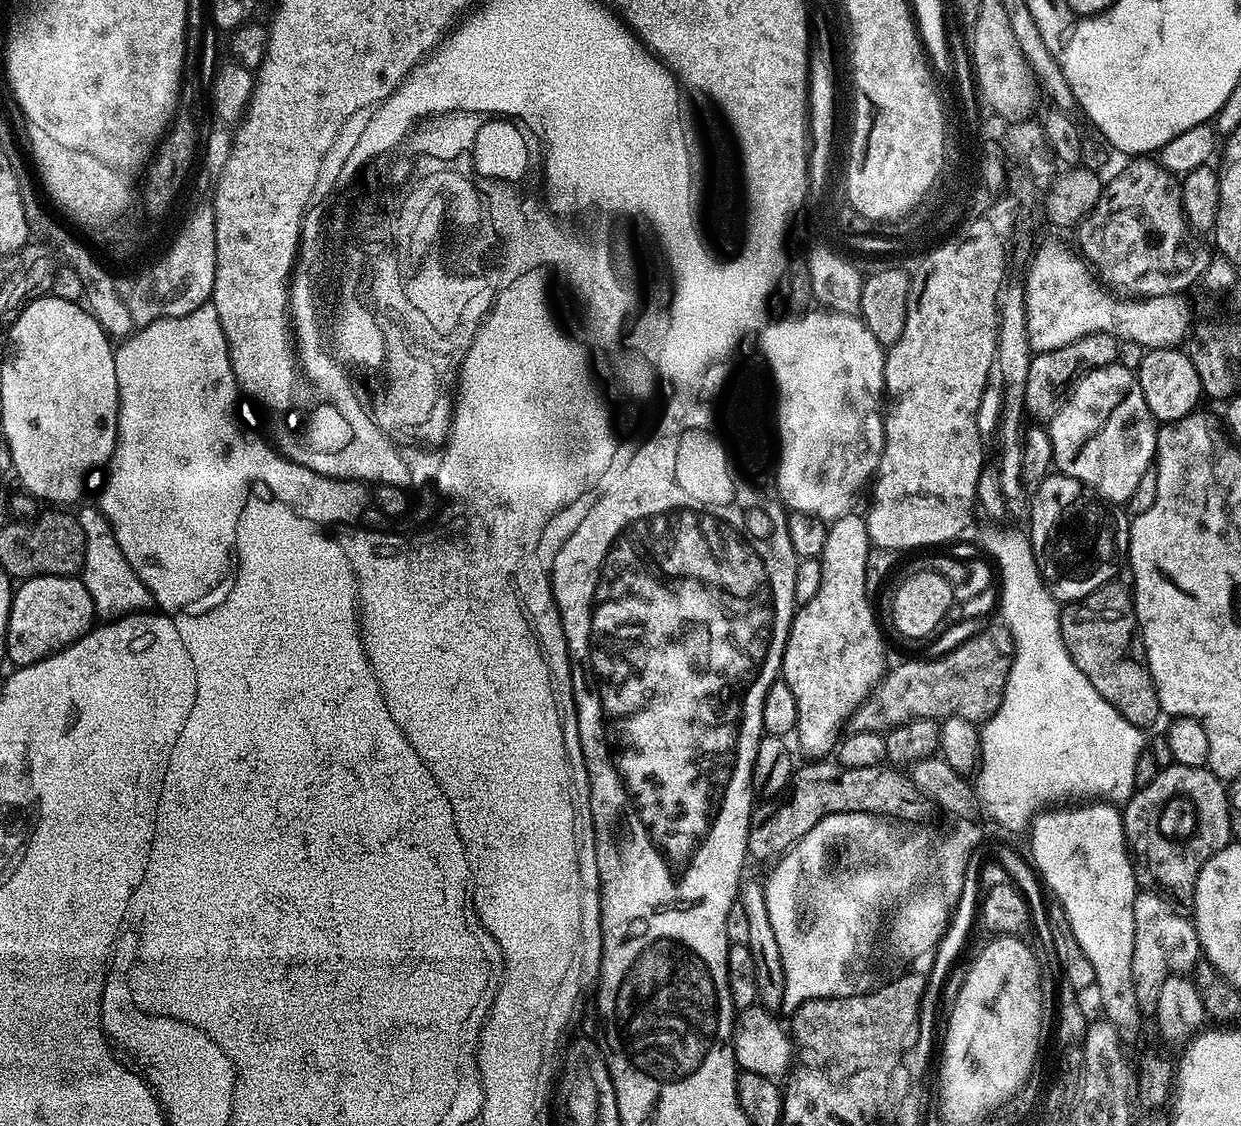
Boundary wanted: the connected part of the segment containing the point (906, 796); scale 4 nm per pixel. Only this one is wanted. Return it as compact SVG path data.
M804 762L795 769L792 774L792 781L788 787L776 797L774 802L764 802L753 807L752 821L750 822L750 834L748 835L748 855L754 861L768 860L779 857L788 851L792 845L798 843L804 835L822 818L830 814L862 814L872 815L879 818L893 816L896 820L911 822L915 817L928 817L932 813L932 807L925 800L925 795L912 780L911 775L905 774L895 766L887 763L875 764L874 766L858 766L857 768L842 768L835 762Z

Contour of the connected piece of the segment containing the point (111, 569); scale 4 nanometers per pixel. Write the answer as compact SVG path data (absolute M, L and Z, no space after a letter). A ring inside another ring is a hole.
M99 507L82 509L78 512L78 519L86 538L82 579L97 617L101 621L111 622L121 620L123 616L135 616L137 612L148 612L153 607L150 590L146 590L138 574L134 574L130 562L126 562L126 554L122 554L110 522L102 515Z

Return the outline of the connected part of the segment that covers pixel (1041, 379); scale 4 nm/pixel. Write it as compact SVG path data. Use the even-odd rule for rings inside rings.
M1095 332L1094 334L1090 334L1089 336L1083 336L1082 338L1078 338L1074 342L1070 342L1066 346L1062 346L1058 350L1050 350L1049 352L1037 352L1032 357L1032 361L1030 362L1030 375L1026 377L1026 390L1024 391L1024 411L1030 417L1033 416L1033 421L1036 422L1048 422L1051 421L1052 416L1056 413L1057 408L1060 407L1062 401L1065 399L1066 393L1073 387L1075 381L1079 380L1081 376L1086 372L1092 372L1095 368L1101 368L1102 366L1110 366L1111 364L1117 363L1118 357L1120 354L1120 341L1116 339L1115 336L1111 336L1110 334L1106 334L1105 332Z

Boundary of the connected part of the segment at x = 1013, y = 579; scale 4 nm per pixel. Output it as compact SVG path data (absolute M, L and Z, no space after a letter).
M1008 528L1005 532L986 533L984 544L988 547L987 555L998 569L998 612L1004 615L1003 623L1012 633L1014 651L1002 702L996 713L983 721L979 729L978 771L974 776L978 796L988 802L992 820L1008 824L1012 832L1019 828L1027 829L1033 817L1053 806L1063 805L1060 804L1063 800L1123 805L1138 788L1136 767L1141 752L1146 748L1145 733L1126 722L1126 718L1122 718L1122 714L1118 714L1118 710L1114 710L1114 706L1110 706L1110 702L1090 686L1086 674L1074 666L1062 642L1061 605L1040 577L1031 539L1025 533L1023 536Z

